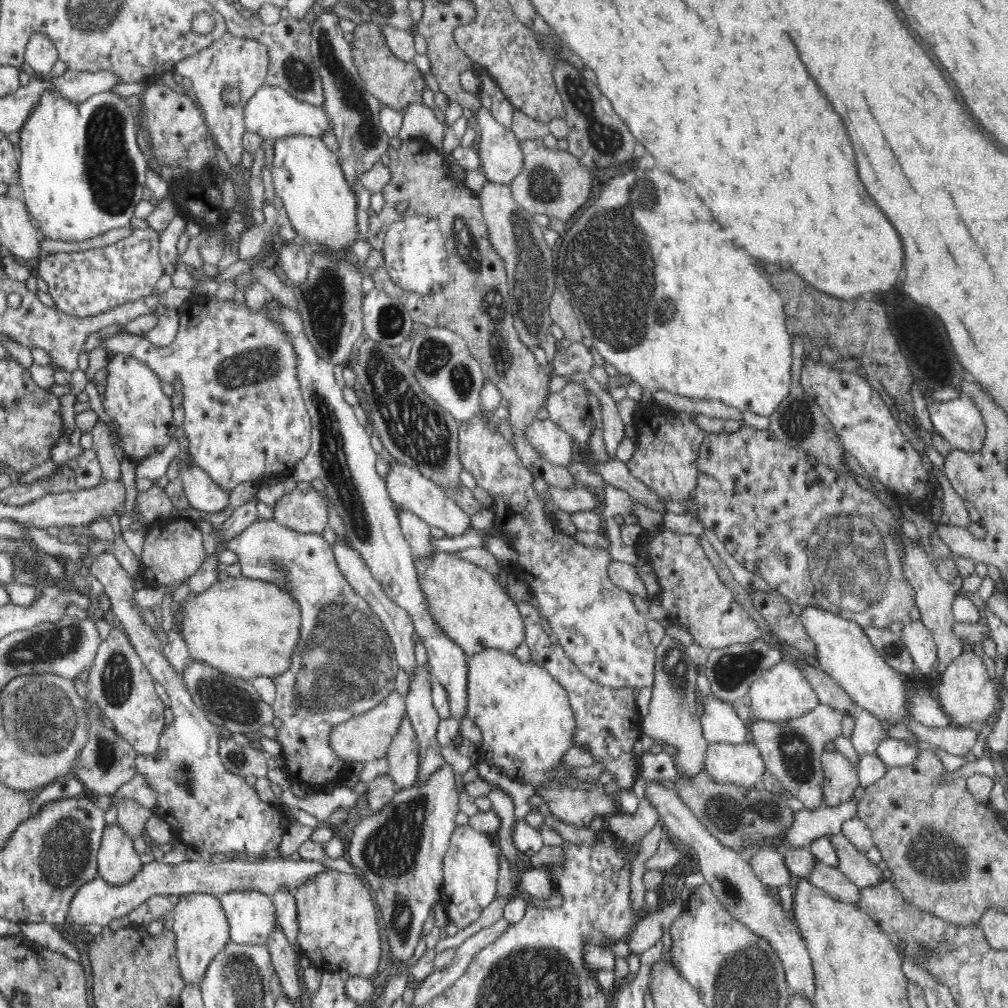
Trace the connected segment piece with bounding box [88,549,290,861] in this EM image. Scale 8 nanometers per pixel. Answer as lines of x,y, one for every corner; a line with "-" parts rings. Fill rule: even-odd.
102,549
88,565
92,576
95,576
103,584
104,592
109,596
114,619
129,636
130,642
157,685
166,690
171,709
174,712
174,721
170,725
166,725
160,738
158,751
152,755
140,755
135,758
135,770
144,776
150,782
154,792
158,793
158,804
156,804
153,814
166,821
176,837
186,846
198,847
200,850
204,848
211,854
224,853
224,855
235,857
231,860
263,861
266,858
262,858
261,855
281,846
284,833
290,825
289,818
280,806
260,800
255,788
248,786
243,776
234,775
224,767
219,756
219,743
222,739
218,734
219,728
212,725
192,701
192,694
188,691
186,682
182,680
182,673
178,672
176,667
168,661
168,658
164,657
163,647
160,645
156,633
142,619
141,606
134,599
136,590
139,590
134,579
130,579
131,576
112,553

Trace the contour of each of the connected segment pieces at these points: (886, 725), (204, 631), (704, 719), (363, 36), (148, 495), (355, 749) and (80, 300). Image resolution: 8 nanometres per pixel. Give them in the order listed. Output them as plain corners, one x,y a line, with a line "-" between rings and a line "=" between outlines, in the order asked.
864,709
858,714
855,722
856,728
850,740
859,758
874,755
878,746
889,738
888,730
893,726
893,722
877,720
868,710
=
244,576
217,580
204,592
189,593
177,608
174,622
188,645
189,660
199,659
236,678
275,676
286,672
300,638
301,608
276,583
=
712,693
701,701
704,705
704,712
700,716
701,730
709,745
736,745
750,739
748,725
739,718
733,704
723,702
=
362,22
353,26
352,58
361,84
384,107
403,112
410,104
423,104
422,93
427,87
424,75
413,61
400,60
386,44
382,28
376,23
=
156,484
144,492
138,492
136,504
138,504
140,516
150,525
169,517
175,508
164,488
=
394,690
388,698
384,699
384,702
375,707
375,710
335,725
330,731
330,749
348,763
365,763
386,757
390,742
396,736
400,722
406,718
406,715
405,698
=
152,228
146,230
134,230
130,236
124,240
106,246
106,248
90,248
82,252
68,252
68,254
46,254
44,258
38,260
38,274
44,282
48,282
48,294
54,298
58,311
76,316
77,318
87,318
103,314
104,312
116,310
117,307
136,303
151,295
158,279
165,273
160,261
160,234

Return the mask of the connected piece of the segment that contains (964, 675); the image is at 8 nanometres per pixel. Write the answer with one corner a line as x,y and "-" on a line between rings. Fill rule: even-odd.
974,651
959,654
944,670
934,690
944,713
956,726
967,726
971,722
985,723
993,714
997,704
994,685
986,670
986,664

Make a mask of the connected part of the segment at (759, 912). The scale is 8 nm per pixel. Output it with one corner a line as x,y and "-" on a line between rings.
658,780
649,781
645,788
645,798
650,799
650,803
658,809
658,814
664,821
663,824
668,828
669,836
697,855
700,871
726,910
774,947
776,955
782,961
790,994
807,998
813,1005
815,978
804,939
797,930
797,926
784,915
780,903
770,896
766,885
758,880
748,859
740,857
739,851
723,846
712,836
709,830
697,820
693,811
680,800
675,788
666,789

